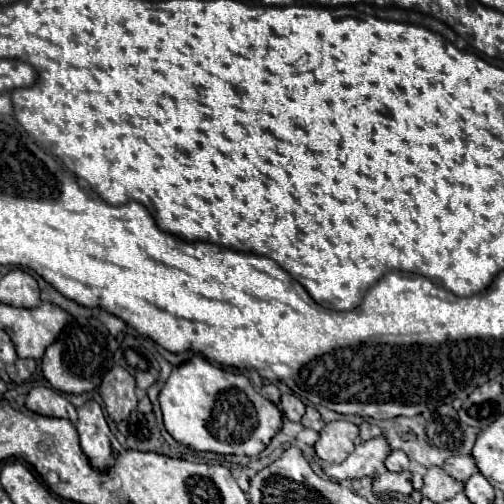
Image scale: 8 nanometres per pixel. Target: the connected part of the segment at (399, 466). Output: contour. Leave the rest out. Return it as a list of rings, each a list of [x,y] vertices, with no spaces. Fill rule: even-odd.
[[[393,450],[393,452],[387,456],[385,466],[387,466],[387,470],[391,470],[391,472],[401,472],[401,470],[407,470],[407,468],[409,468],[409,458],[407,458],[407,454],[401,452],[401,450]]]

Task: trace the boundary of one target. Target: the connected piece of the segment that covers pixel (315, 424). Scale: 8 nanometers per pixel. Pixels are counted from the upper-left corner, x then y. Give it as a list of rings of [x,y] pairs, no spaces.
[[[307,406],[307,412],[303,414],[301,424],[303,424],[305,428],[309,428],[309,430],[315,430],[315,432],[319,432],[319,430],[325,426],[325,422],[323,422],[321,414],[319,414],[313,406]]]

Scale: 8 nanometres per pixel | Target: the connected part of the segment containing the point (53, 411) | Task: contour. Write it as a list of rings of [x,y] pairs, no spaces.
[[[39,386],[33,388],[27,394],[25,406],[41,416],[49,416],[49,418],[65,418],[73,424],[77,424],[77,410],[75,406],[57,390],[47,388],[47,386]]]

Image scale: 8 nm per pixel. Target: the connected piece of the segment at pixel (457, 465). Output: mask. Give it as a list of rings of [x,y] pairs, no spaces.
[[[453,456],[453,458],[447,458],[445,460],[443,470],[451,478],[455,478],[459,482],[465,482],[471,474],[477,472],[477,464],[475,464],[475,460],[471,456]]]

